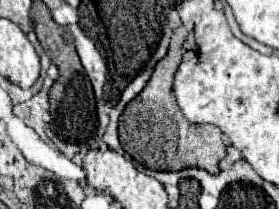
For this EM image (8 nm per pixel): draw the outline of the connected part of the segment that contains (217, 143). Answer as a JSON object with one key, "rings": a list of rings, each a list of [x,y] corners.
{"rings":[[[185,26],[173,32],[169,54],[157,64],[153,78],[147,82],[145,90],[127,104],[119,118],[119,140],[123,150],[145,168],[155,168],[161,172],[177,172],[185,168],[205,168],[209,174],[219,174],[219,162],[225,158],[225,142],[221,130],[215,126],[191,124],[177,106],[173,96],[173,80],[177,66],[183,60],[183,44],[187,40]]]}

